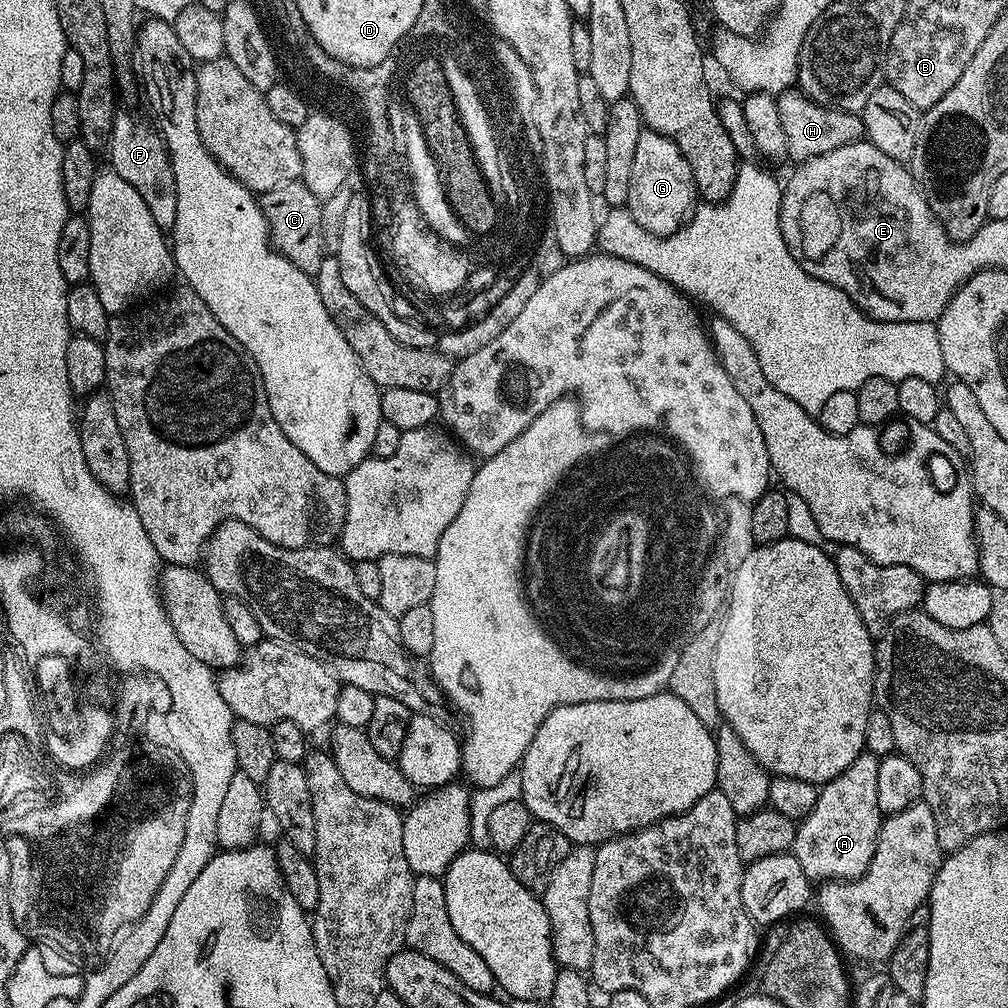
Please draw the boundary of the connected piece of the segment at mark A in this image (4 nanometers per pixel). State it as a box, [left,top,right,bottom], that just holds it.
[790,750,882,882]

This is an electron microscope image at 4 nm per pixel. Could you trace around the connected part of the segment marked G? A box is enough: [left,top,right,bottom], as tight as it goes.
[626,130,698,238]

